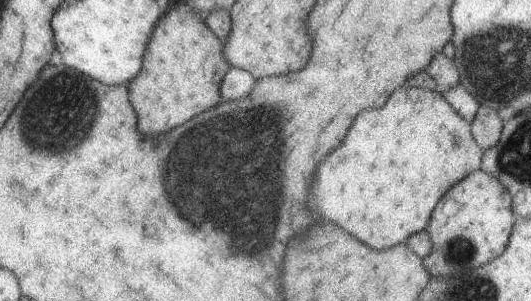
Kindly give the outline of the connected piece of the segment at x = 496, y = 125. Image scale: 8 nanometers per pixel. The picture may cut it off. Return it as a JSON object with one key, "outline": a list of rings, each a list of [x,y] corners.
{"outline":[[[481,106],[471,123],[472,137],[478,143],[482,151],[496,146],[500,140],[503,129],[503,122],[498,115],[498,110]]]}

